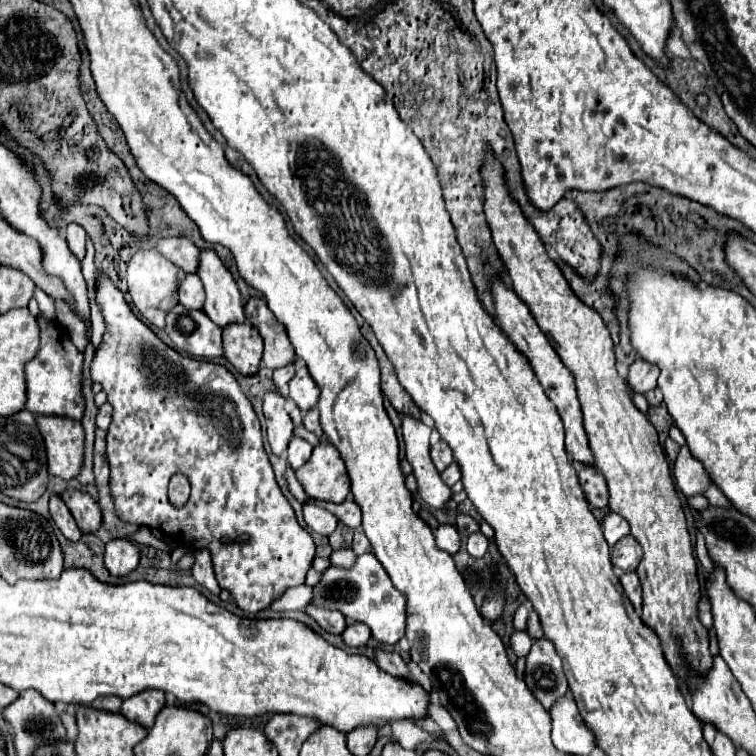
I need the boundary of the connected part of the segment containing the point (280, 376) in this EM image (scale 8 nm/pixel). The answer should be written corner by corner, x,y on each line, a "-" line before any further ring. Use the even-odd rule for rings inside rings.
290,363
290,365
282,367
282,369
276,369
276,373
274,373
274,385
276,387
284,387
294,377
294,373
296,373
296,365
294,363

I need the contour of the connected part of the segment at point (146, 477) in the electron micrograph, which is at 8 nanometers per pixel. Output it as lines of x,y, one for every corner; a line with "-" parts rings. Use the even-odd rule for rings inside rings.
98,273
96,277
96,305
100,307
100,313
104,317
104,323
106,323
106,331
102,335
102,343
94,349
94,359
92,359
92,365
90,365
90,377
94,381
98,381
102,385
102,389
106,391
108,395
108,401
110,405
114,407
114,413
112,413
112,423
108,427
108,433
106,433
106,455
108,455
108,461
110,461
110,487
112,487
112,497
114,497
114,503
116,503
116,513
122,521
128,521
128,523
136,523
136,525
144,525
144,527
152,527
152,529
160,529
162,533
166,533
176,545
180,547
186,547
190,551
198,551
198,549
210,549
212,553
212,561
214,561
214,573
216,573
216,579
218,579
218,585
222,589
228,589
236,601
236,605
248,613
256,613
260,609
266,609
270,607
270,603
282,595
288,587
294,587
294,585
302,585
304,583
304,577
306,577
306,571
310,569
312,565
312,559
316,555
316,547
314,547
314,541
310,537
310,533
306,529
302,529
296,521
296,515
294,515
294,509
290,507
288,499
282,495
276,479
274,479
274,471
272,471
272,465
268,461
268,455
264,451
264,445
262,445
262,429
260,429
260,421
252,409
252,403
248,401
248,397
244,395
244,391
240,389
236,377
224,367
224,365
218,365
218,363
212,363
212,361
206,361
206,359
194,359
194,357
188,357
188,355
182,355
178,353
176,349
168,347
162,339
158,339
154,335
154,331
144,325
130,309
130,305
126,303
122,291
118,291
118,287
114,287
114,283
110,283
110,279
106,279
106,275
-
174,473
182,473
188,477
190,485
192,485
192,493
190,493
190,499
184,507
172,507
168,503
168,481
-
242,535
248,535
248,543
240,543
238,537
-
228,537
230,541
224,543
222,539

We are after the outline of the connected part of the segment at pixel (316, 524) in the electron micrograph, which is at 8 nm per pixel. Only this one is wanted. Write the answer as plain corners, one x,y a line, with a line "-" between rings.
304,505
304,521
320,535
330,535
338,525
338,519
330,511
314,505

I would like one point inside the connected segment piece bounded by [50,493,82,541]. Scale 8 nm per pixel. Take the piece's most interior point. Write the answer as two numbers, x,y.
60,513

